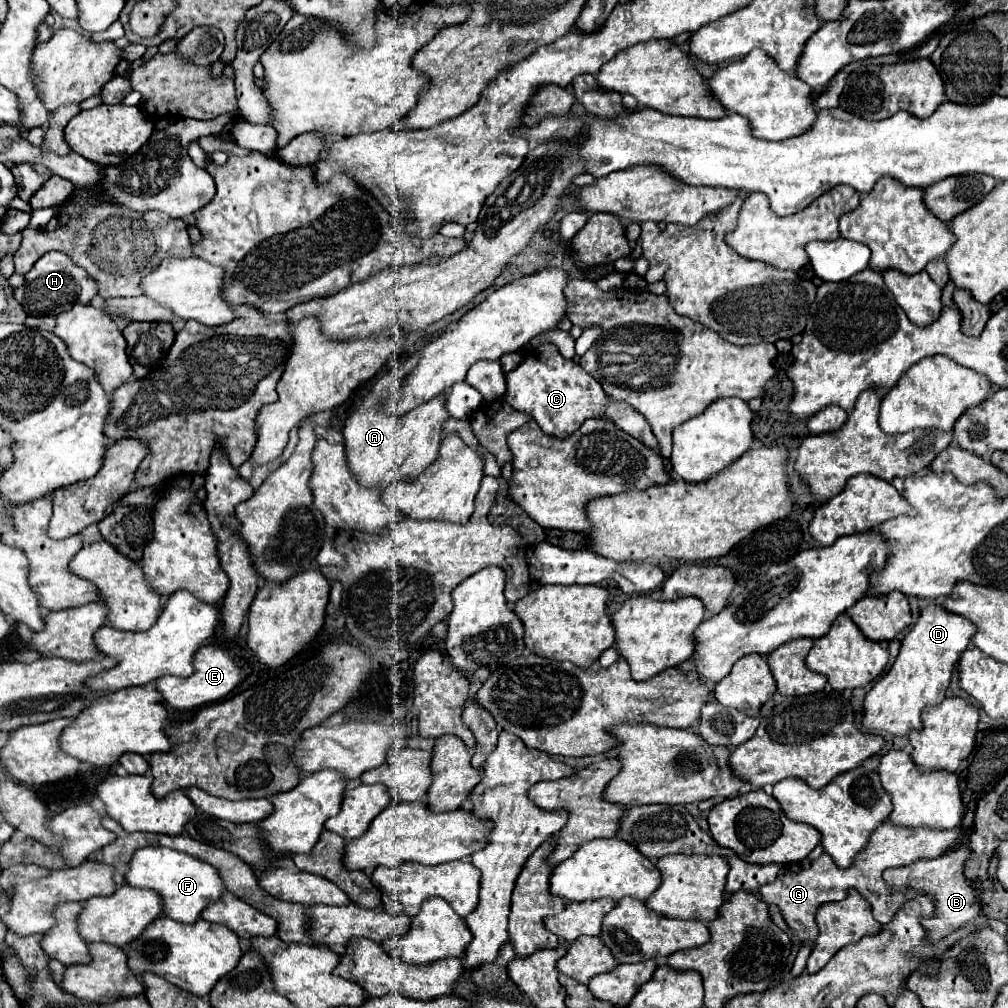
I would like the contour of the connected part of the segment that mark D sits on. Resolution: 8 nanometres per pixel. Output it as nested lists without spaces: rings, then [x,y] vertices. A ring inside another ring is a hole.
[[[938,605],[922,609],[920,619],[904,637],[892,669],[866,693],[862,725],[866,729],[888,731],[894,737],[906,737],[910,731],[918,731],[922,727],[922,711],[944,701],[952,669],[968,647],[972,633],[976,633],[976,627],[960,615],[948,613]]]

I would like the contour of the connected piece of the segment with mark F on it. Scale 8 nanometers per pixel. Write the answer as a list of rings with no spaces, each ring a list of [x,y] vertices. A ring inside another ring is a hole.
[[[168,847],[138,849],[138,853],[134,853],[128,863],[128,873],[124,875],[124,879],[132,887],[146,887],[160,893],[162,915],[172,917],[174,921],[180,921],[180,923],[196,921],[202,909],[206,909],[206,905],[220,899],[220,895],[224,893],[224,883],[212,865],[188,853],[174,851]]]

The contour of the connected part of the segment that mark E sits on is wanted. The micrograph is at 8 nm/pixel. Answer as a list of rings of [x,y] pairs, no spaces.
[[[202,645],[196,651],[194,673],[190,677],[176,677],[176,675],[164,675],[156,681],[156,689],[162,693],[166,703],[170,703],[176,709],[196,709],[202,705],[216,703],[224,699],[238,683],[240,683],[240,667],[234,663],[234,659],[216,645]]]

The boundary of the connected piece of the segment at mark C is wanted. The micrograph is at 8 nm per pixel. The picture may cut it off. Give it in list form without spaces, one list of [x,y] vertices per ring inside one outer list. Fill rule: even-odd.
[[[544,343],[538,349],[534,349],[514,371],[506,375],[506,383],[508,389],[504,401],[510,407],[530,415],[548,435],[568,437],[568,433],[574,433],[584,423],[584,419],[608,417],[622,431],[630,433],[650,449],[658,451],[658,441],[650,433],[650,425],[646,423],[646,419],[630,405],[618,405],[618,401],[610,401],[602,391],[600,383],[596,383],[594,377],[590,377],[578,363],[574,363],[572,359],[564,359],[558,347],[552,343]]]

